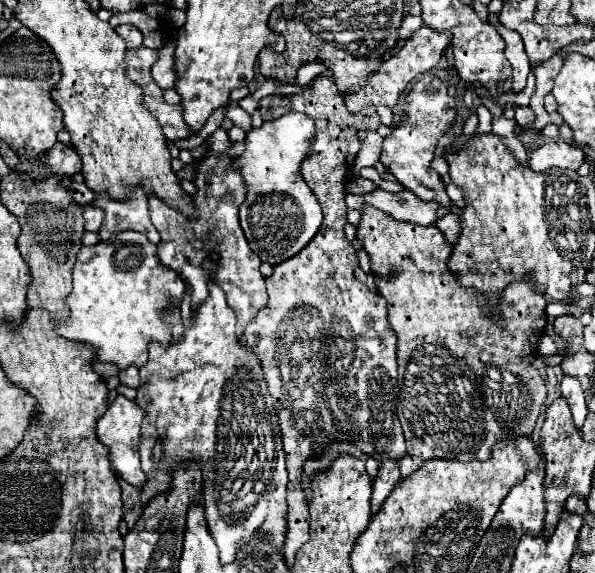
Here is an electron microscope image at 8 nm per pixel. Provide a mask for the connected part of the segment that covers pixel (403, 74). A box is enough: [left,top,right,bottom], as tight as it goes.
[346,27,452,113]

